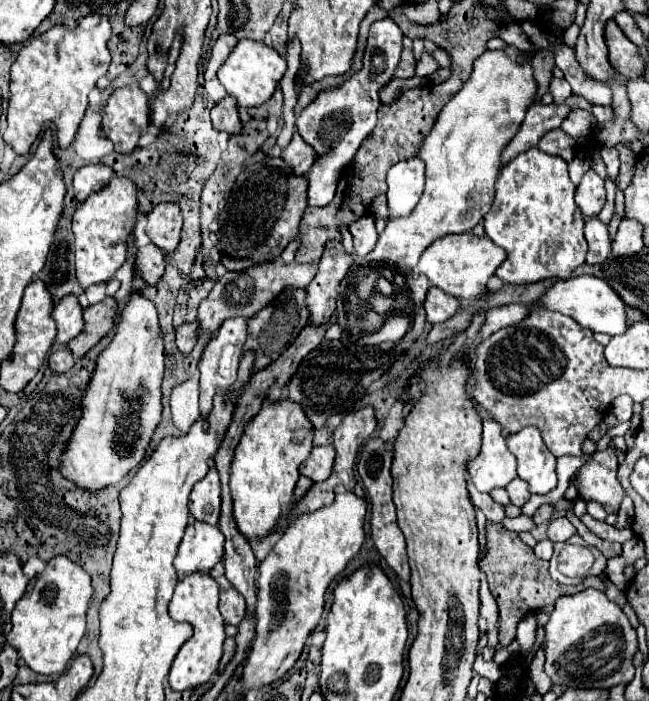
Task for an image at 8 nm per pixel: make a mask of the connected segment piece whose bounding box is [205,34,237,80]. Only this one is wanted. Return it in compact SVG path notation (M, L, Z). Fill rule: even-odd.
M221 34L217 38L217 42L213 44L207 68L205 68L205 80L215 78L217 70L221 68L221 64L225 62L225 58L231 54L231 50L237 46L237 38L233 38L233 34Z

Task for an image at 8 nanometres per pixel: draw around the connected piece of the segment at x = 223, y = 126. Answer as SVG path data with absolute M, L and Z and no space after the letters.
M225 96L225 100L221 100L219 104L213 106L211 122L213 122L215 130L223 130L229 136L237 136L243 132L243 124L239 120L237 106L235 106L233 98L229 98L229 96Z

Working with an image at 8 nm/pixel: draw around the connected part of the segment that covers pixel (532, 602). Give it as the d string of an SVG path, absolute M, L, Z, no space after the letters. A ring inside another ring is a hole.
M487 522L485 526L487 532L487 544L485 544L485 554L481 560L481 570L487 576L489 588L493 598L499 604L499 646L505 648L515 640L515 630L517 624L531 612L541 610L543 606L553 606L557 602L557 598L561 598L563 594L577 594L581 590L587 588L597 588L597 590L605 590L603 582L597 576L587 576L581 584L577 586L563 586L559 582L555 582L549 576L549 562L539 560L533 552L531 546L527 546L517 532L505 530L503 524L499 522Z

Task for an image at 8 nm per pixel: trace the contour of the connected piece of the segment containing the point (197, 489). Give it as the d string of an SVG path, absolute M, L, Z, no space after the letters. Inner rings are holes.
M213 466L209 474L199 480L189 496L189 510L191 516L195 516L201 522L217 524L219 522L219 512L221 512L221 482L219 482L219 472Z

